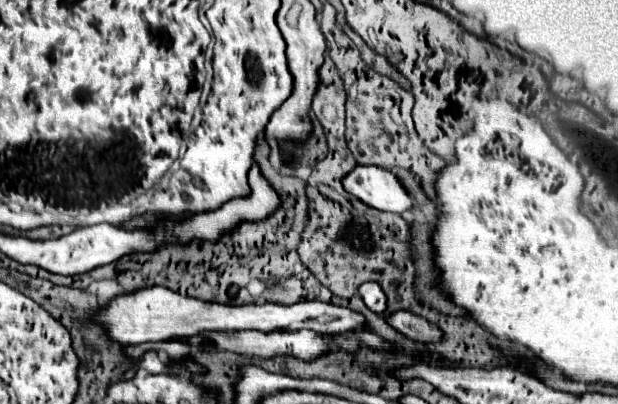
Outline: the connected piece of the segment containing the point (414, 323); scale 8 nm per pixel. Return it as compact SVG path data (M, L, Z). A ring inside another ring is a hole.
M408 310L392 312L386 318L386 324L390 328L394 328L396 332L400 332L402 336L416 340L416 342L422 342L422 344L442 342L442 338L444 338L444 332L436 324L432 324L426 318L422 318L414 312L408 312Z

